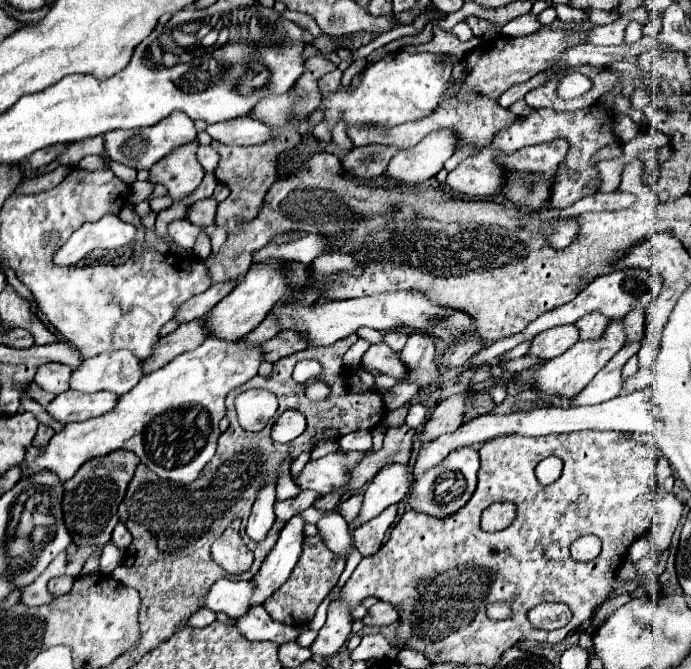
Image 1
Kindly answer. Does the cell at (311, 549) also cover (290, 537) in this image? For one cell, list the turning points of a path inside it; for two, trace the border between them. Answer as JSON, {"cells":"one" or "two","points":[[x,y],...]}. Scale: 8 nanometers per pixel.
{"cells":"two","points":[[263,605],[264,601],[267,601],[290,577],[290,573],[294,570],[302,554],[302,543],[305,537]]}

